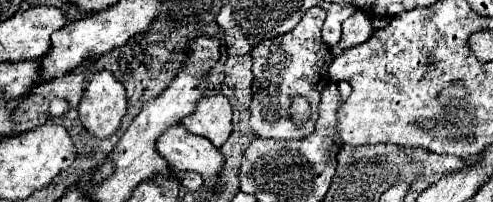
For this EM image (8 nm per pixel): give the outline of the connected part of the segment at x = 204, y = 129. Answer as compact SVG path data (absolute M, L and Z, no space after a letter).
M204 96L196 112L182 120L182 126L220 148L232 134L232 106L226 96Z

